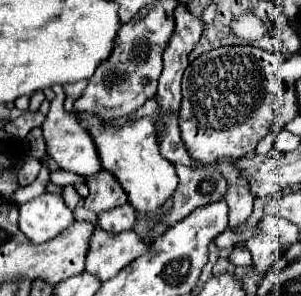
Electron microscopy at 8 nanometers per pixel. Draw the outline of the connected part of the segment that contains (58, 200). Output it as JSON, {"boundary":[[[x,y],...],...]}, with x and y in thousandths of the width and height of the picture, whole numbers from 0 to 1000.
{"boundary":[[[146,652],[66,699],[66,780],[113,821],[179,807],[246,753],[246,726],[199,659]]]}

